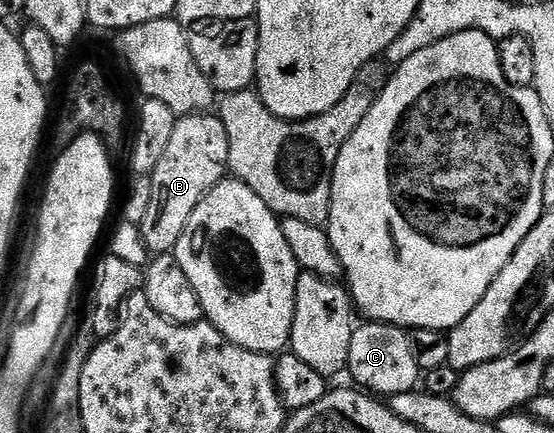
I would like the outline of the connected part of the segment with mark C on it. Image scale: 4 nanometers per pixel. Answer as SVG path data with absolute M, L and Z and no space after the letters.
M358 323L351 338L351 354L347 369L348 375L353 375L352 383L381 398L414 391L423 373L415 362L415 350L409 338L410 333L404 328L398 328L396 324Z

